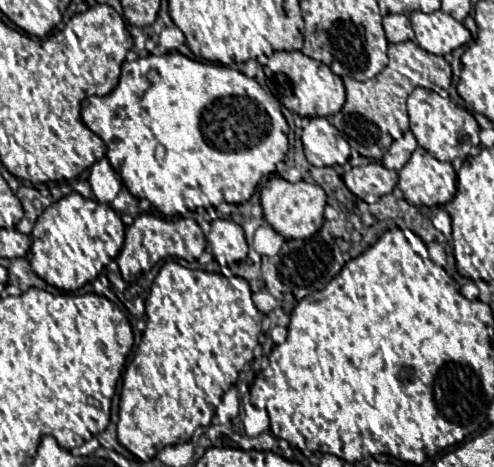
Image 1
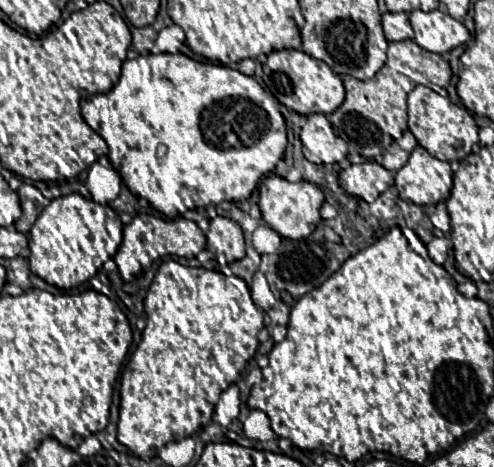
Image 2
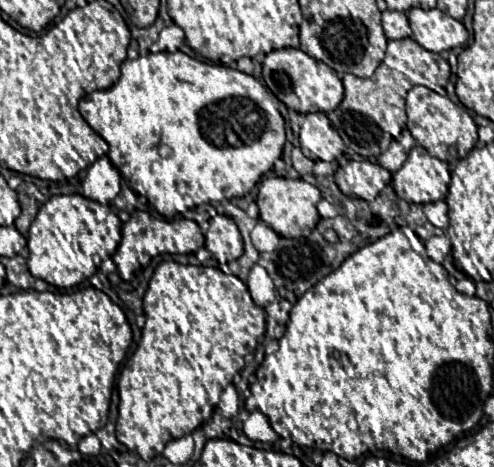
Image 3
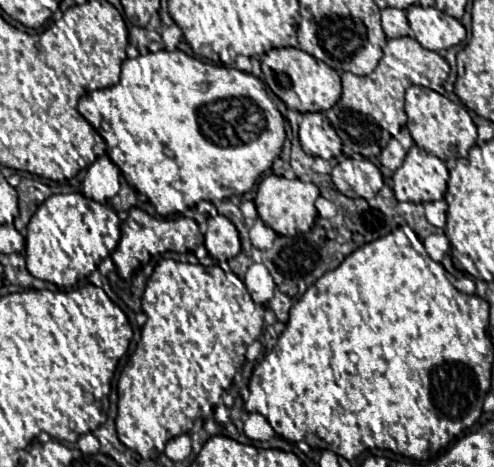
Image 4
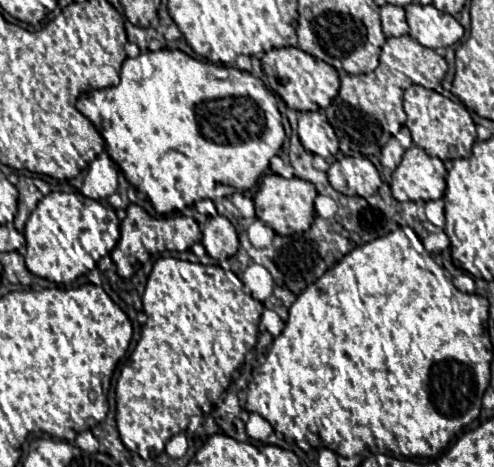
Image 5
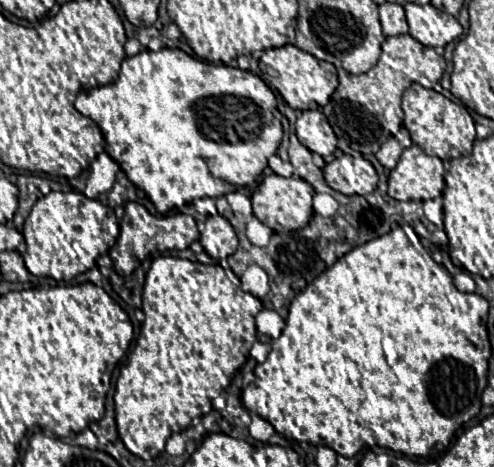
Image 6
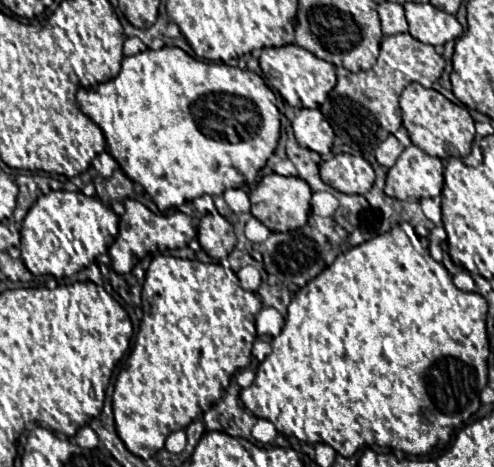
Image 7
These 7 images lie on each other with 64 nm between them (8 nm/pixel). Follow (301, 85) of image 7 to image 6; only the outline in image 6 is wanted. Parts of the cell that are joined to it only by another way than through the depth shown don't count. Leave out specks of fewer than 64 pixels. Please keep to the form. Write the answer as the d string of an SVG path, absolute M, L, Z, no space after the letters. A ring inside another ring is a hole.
M292 44L282 46L282 48L264 50L264 54L260 58L260 70L262 70L264 82L272 90L276 90L286 100L286 104L294 110L324 108L338 86L338 74L336 74L336 68L332 64L314 58L312 54L300 50Z

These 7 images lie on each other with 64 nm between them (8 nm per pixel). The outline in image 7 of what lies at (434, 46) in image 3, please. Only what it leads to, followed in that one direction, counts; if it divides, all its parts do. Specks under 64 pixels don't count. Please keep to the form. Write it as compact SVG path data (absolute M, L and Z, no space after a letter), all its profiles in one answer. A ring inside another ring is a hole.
M406 2L404 10L410 24L410 34L424 44L444 46L448 40L462 36L462 26L458 20L444 10L434 8L432 4Z

